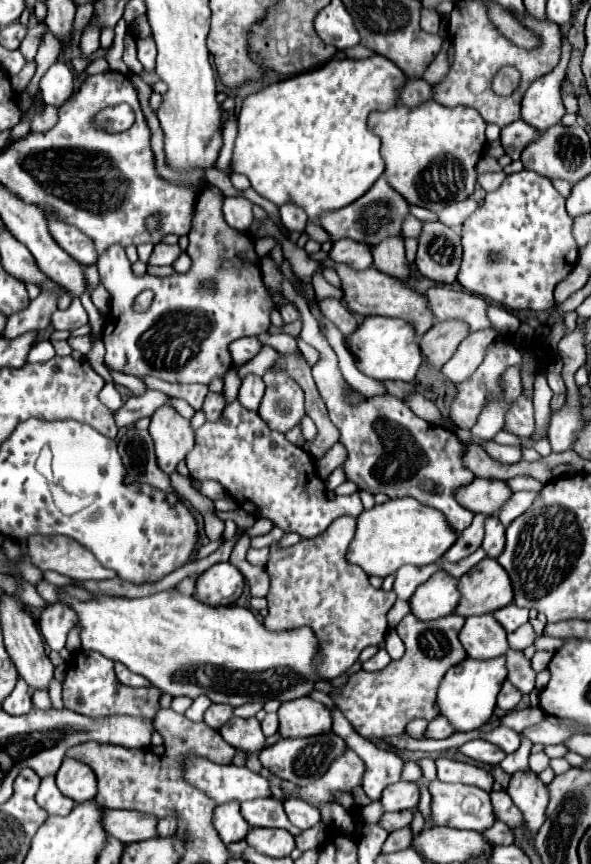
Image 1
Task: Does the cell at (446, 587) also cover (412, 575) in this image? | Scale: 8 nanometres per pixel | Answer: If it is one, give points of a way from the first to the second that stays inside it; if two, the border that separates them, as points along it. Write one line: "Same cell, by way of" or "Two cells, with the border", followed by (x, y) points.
Two cells, with the border (407, 601), (413, 597), (418, 586), (427, 582), (430, 576), (433, 576), (441, 569)

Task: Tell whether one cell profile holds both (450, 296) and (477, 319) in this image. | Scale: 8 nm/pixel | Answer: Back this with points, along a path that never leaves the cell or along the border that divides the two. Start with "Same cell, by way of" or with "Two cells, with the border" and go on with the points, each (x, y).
Same cell, by way of (471, 301)

